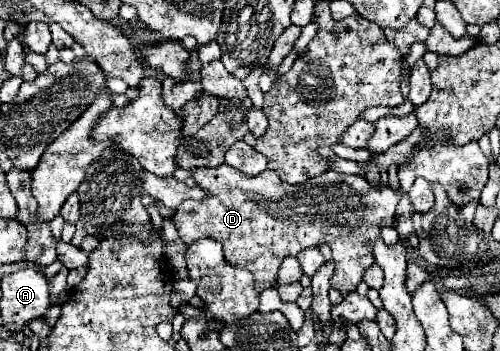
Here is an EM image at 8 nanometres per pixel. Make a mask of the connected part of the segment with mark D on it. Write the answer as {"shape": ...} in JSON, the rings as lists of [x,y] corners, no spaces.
{"shape":[[[226,163],[216,169],[196,169],[194,179],[206,191],[206,198],[199,201],[188,199],[178,207],[174,215],[174,225],[178,229],[180,239],[186,245],[196,243],[202,237],[220,241],[224,247],[224,259],[234,267],[248,269],[256,279],[258,293],[272,287],[284,257],[296,257],[302,249],[320,247],[322,243],[330,245],[334,255],[334,275],[330,279],[332,287],[338,289],[342,295],[352,293],[356,285],[362,281],[364,271],[374,263],[372,247],[380,235],[380,229],[394,225],[394,211],[402,193],[390,187],[370,189],[368,181],[362,175],[342,175],[334,171],[316,175],[302,185],[290,185],[286,181],[280,181],[280,177],[270,169],[262,171],[258,177],[248,179],[234,167],[228,167]]]}

